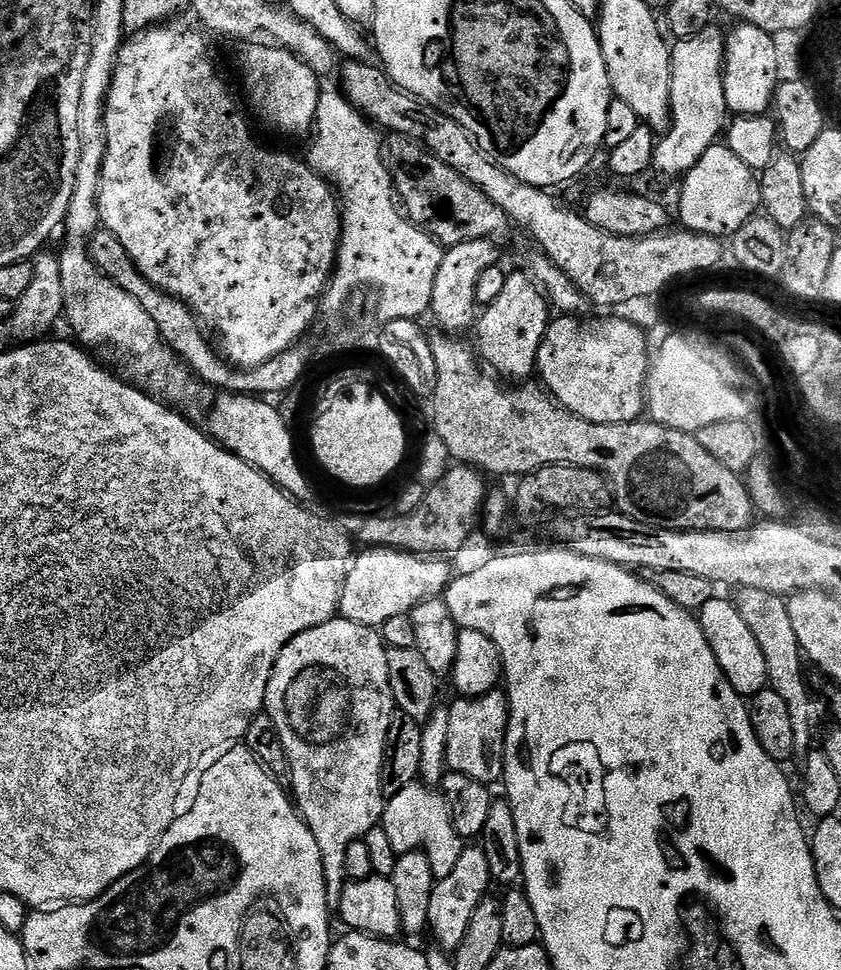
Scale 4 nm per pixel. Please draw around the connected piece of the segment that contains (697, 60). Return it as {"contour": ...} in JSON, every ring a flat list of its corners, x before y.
{"contour":[[716,26,702,30,702,34,694,34,685,40,676,40,672,50,672,81,670,82,670,106,672,107,672,123,668,131,656,141,656,153,652,159,655,171,664,176,683,177,710,150,712,145,721,139,730,113,726,106,726,90,724,89,724,46,725,33,719,32]]}

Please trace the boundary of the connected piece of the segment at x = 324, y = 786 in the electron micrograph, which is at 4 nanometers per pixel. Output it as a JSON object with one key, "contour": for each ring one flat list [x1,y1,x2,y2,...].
{"contour":[[343,618,327,620,322,626,314,626,302,634,295,636,278,654,278,662,270,674,270,682,266,686,264,707,266,714,278,726,278,738,282,738,282,746,286,750,290,781,290,792,301,818,306,822,310,834,314,834,314,842,318,842,318,850,322,854,324,867,324,881,328,887,329,909,339,909,340,899,346,883,346,852,356,840,364,840,370,829,381,823,384,815,386,797,382,786,382,770,384,769,384,751,388,749,388,735,392,725,392,717,397,711,396,703,390,690,390,670,386,666,388,648,384,643,383,635,377,629,367,628,358,622,350,622]]}

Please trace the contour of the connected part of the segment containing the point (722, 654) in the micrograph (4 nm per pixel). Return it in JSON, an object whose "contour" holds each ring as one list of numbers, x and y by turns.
{"contour":[[713,598,702,606,698,613,702,626,702,634,706,634,706,642,710,642,710,650,714,650,714,658,718,658,718,666,722,674,734,686,740,696,751,698,768,688,768,675,766,674,766,658,762,658,762,649,757,639,746,626,742,614,738,614,735,603,731,599,720,600]]}

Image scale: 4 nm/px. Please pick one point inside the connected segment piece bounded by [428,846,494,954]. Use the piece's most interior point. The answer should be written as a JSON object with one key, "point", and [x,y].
{"point":[453,902]}

